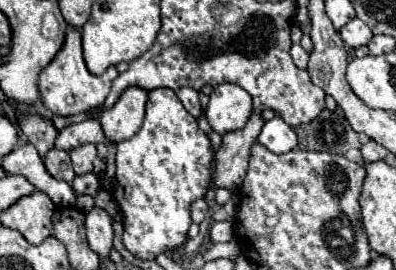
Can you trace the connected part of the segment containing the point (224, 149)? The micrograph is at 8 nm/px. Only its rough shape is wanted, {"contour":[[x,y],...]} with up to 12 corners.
{"contour":[[252,114],[214,152],[214,188],[234,192],[264,120]]}

